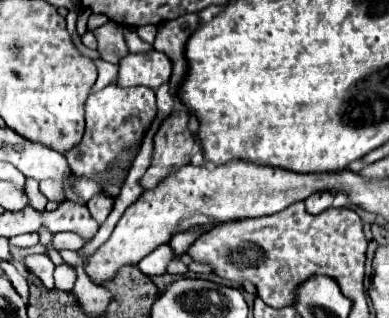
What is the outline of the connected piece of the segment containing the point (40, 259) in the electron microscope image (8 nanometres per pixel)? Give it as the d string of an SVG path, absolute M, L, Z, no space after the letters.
M33 254L33 266L25 266L25 268L31 270L31 272L35 272L47 288L53 286L55 264L53 264L53 260L47 254Z

